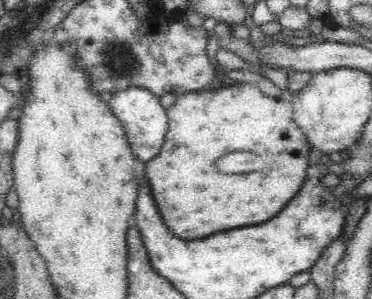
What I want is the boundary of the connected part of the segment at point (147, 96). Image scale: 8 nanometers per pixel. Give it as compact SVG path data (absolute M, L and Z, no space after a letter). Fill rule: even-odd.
M127 87L127 89L113 94L108 101L108 106L111 109L111 113L115 114L115 118L119 120L125 130L131 151L140 166L153 159L161 151L169 122L166 109L161 106L159 97L148 89Z

